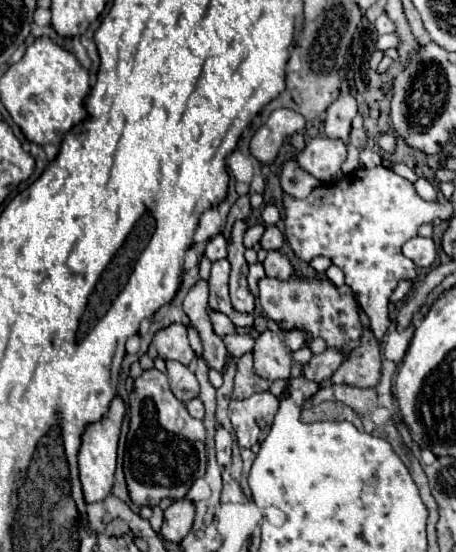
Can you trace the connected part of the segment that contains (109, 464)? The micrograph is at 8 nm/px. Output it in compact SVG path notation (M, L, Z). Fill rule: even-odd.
M115 394L107 414L101 420L89 424L83 432L81 450L79 450L79 474L81 474L83 494L85 494L87 502L105 500L111 492L113 474L115 474L115 460L117 460L117 440L119 440L123 416L125 416L125 404L123 404L123 400L119 400L119 394Z

